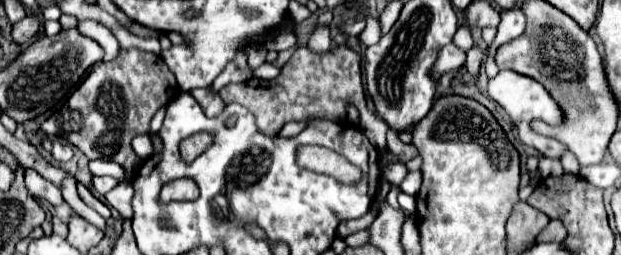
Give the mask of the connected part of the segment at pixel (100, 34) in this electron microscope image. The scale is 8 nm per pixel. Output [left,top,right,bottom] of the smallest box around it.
[77,20,119,60]

